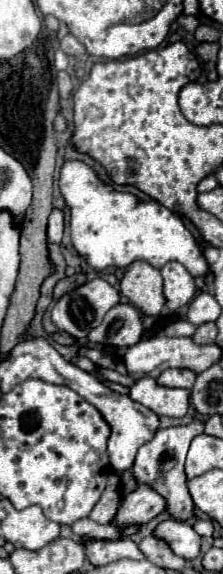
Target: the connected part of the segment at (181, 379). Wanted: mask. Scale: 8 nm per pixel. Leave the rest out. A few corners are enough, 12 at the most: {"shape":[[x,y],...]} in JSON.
{"shape":[[191,369],[161,371],[157,383],[163,387],[191,389],[195,373]]}

